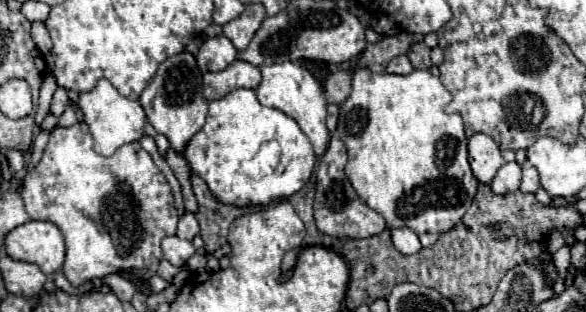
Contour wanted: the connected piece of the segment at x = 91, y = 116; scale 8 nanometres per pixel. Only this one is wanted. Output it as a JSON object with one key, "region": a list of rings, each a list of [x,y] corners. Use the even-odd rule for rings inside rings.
{"region":[[[105,78],[99,80],[99,84],[91,92],[79,96],[79,108],[81,108],[83,116],[85,116],[85,124],[89,126],[91,136],[95,140],[95,152],[97,154],[111,156],[119,146],[123,146],[127,142],[137,142],[145,134],[143,126],[147,122],[147,116],[145,116],[143,106],[139,104],[139,100],[125,98]]]}

